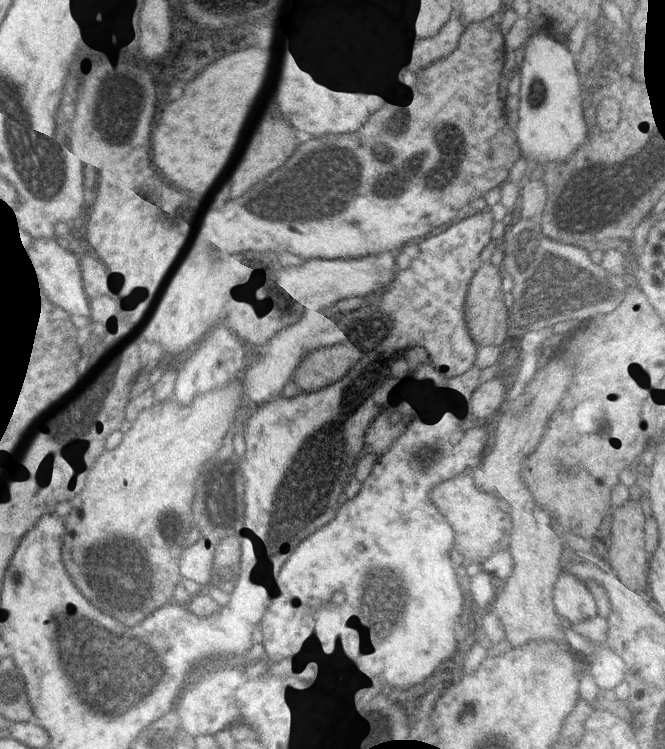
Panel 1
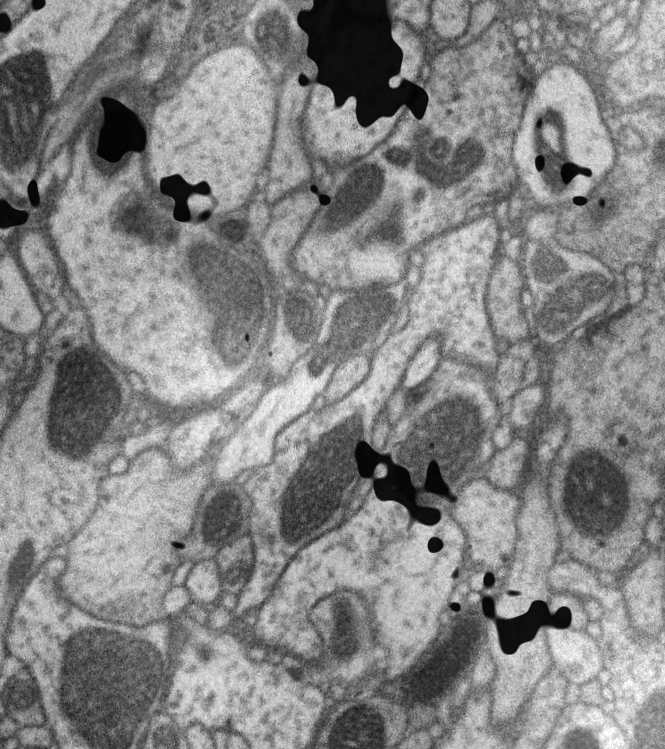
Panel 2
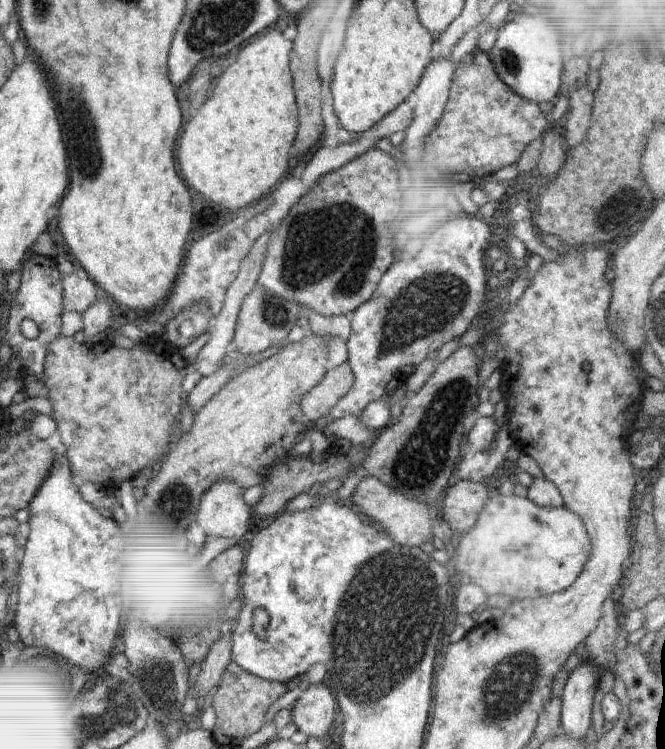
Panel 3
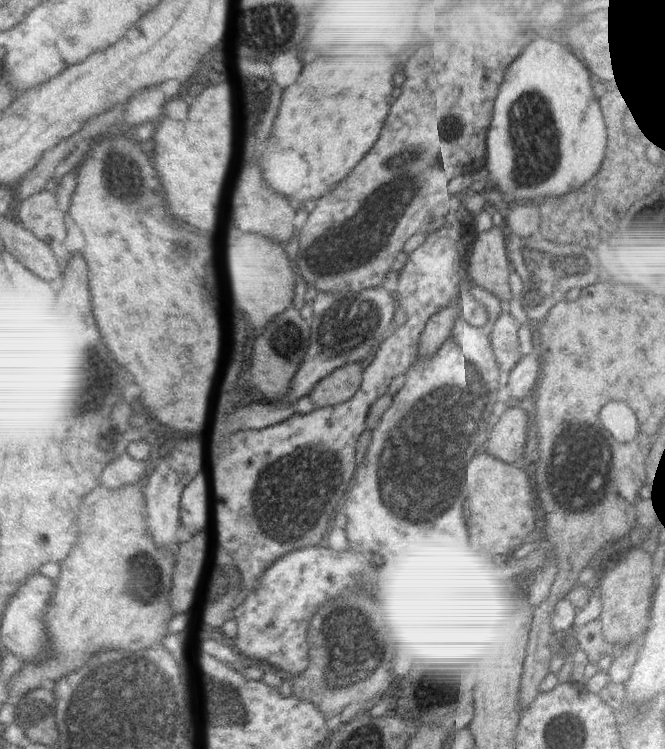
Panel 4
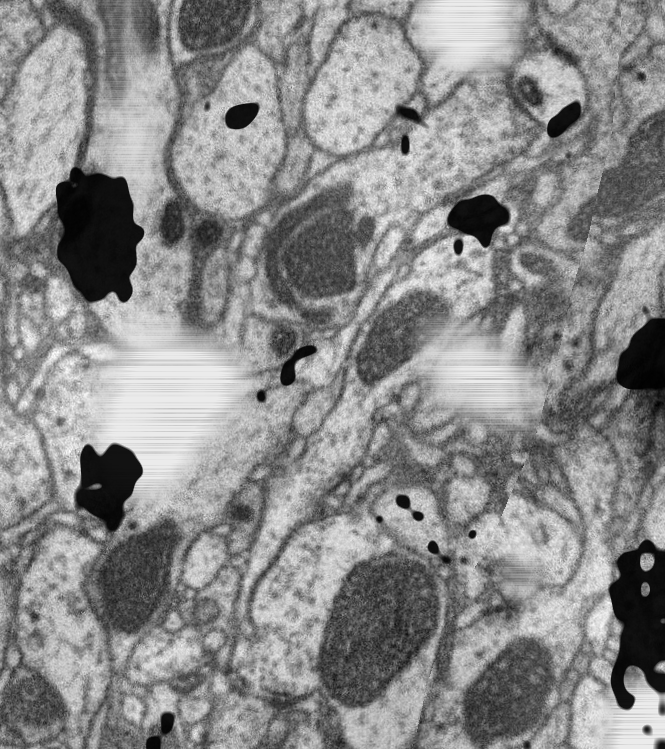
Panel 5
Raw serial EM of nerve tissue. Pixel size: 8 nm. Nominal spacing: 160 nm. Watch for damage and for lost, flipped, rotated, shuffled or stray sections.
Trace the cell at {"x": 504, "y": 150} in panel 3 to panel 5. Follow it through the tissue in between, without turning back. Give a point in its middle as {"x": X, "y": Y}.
{"x": 315, "y": 267}

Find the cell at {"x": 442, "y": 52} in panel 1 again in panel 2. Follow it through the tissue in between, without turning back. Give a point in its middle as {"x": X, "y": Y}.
{"x": 483, "y": 15}

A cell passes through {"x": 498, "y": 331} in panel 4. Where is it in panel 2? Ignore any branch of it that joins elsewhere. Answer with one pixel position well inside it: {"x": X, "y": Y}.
{"x": 506, "y": 382}

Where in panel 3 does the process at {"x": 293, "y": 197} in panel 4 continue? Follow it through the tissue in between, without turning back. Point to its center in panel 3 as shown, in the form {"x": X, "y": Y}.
{"x": 386, "y": 48}

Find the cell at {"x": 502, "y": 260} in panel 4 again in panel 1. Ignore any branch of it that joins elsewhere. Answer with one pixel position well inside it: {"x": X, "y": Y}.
{"x": 488, "y": 319}

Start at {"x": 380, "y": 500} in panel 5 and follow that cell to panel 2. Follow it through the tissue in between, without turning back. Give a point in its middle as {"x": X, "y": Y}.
{"x": 487, "y": 514}

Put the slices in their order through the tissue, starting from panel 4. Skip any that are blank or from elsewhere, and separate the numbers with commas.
4, 2, 1, 5, 3

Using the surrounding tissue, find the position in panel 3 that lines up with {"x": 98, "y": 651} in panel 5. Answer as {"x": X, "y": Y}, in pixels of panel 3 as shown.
{"x": 102, "y": 632}

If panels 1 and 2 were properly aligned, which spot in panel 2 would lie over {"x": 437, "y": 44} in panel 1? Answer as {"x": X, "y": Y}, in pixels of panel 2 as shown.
{"x": 456, "y": 48}

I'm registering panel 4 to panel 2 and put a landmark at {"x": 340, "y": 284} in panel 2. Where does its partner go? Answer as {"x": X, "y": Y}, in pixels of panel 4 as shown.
{"x": 329, "y": 300}

